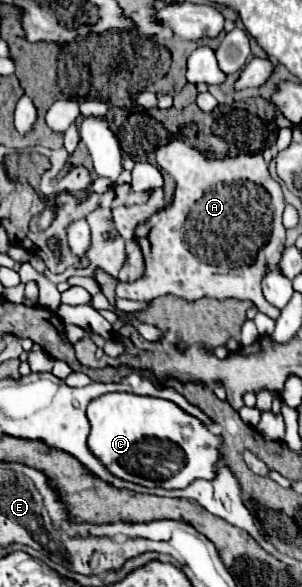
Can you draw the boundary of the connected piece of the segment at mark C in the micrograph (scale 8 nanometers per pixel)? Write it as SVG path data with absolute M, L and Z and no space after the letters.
M114 392L92 400L86 416L90 420L88 448L116 478L144 488L162 486L166 490L186 488L198 478L214 478L214 468L220 458L220 438L168 400Z

